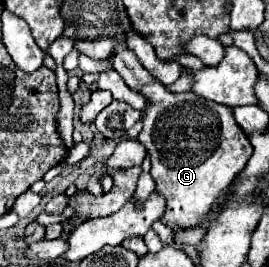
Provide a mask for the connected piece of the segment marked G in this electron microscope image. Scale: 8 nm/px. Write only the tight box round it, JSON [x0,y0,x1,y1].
[110,45,252,229]

